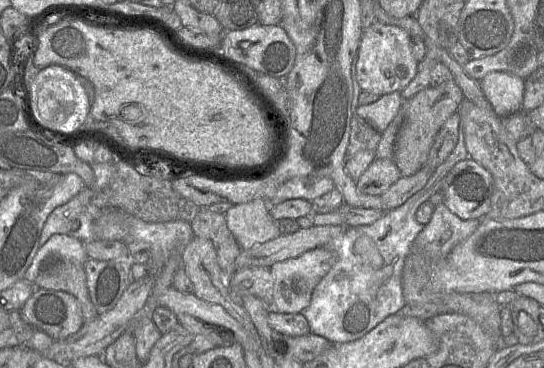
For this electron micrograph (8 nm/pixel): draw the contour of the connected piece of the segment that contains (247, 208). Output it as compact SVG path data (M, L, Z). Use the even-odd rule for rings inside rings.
M256 198L247 203L234 204L226 213L226 225L242 250L265 243L281 235L277 221L269 214L270 206L263 198Z

